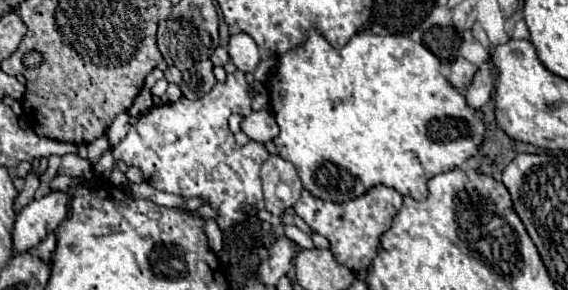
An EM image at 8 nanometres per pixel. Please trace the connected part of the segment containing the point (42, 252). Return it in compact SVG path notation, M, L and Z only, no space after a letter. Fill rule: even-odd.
M50 233L38 247L36 247L36 255L42 259L42 261L48 261L54 253L54 247L56 247L56 233Z

